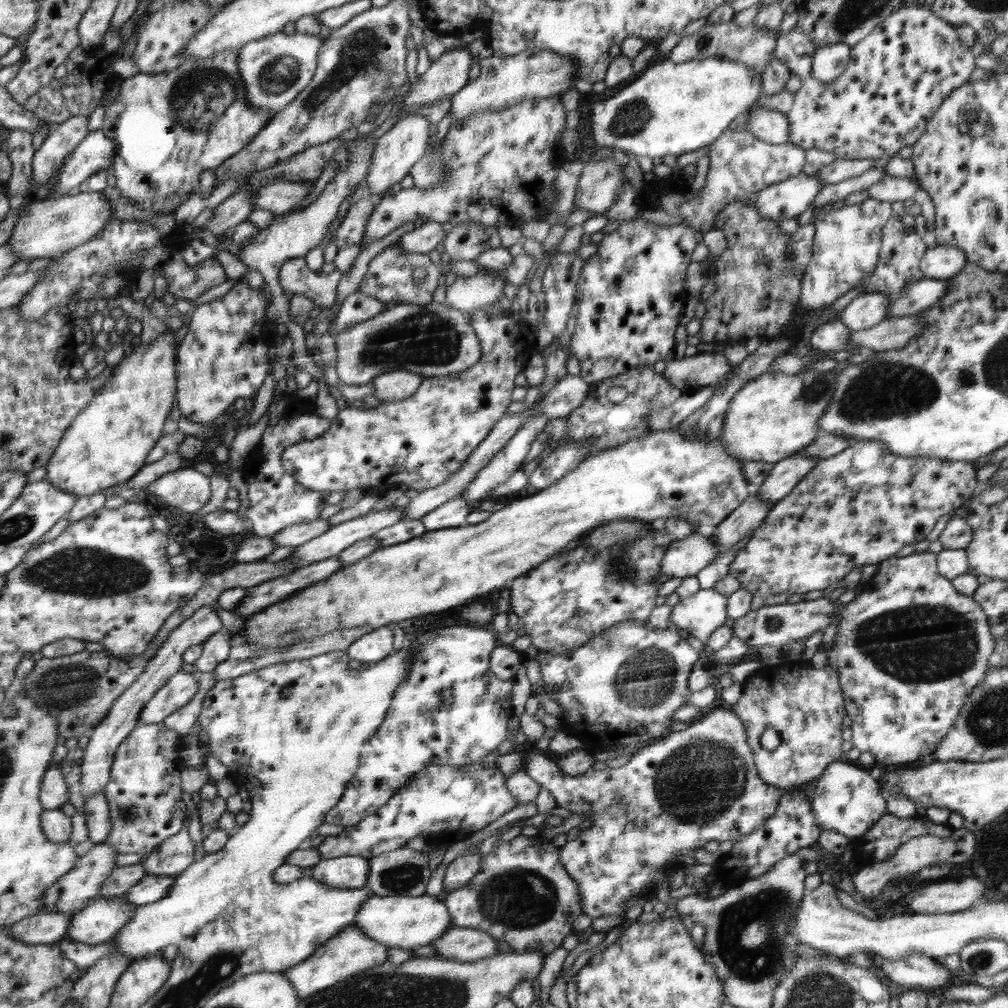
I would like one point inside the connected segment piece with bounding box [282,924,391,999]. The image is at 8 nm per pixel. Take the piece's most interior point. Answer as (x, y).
(351, 951)

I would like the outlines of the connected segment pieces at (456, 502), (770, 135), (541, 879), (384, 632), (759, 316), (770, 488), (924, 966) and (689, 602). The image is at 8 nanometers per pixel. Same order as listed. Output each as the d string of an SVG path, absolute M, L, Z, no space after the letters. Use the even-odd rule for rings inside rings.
M458 496L425 514L421 518L422 524L427 531L464 525L471 512L469 504L470 502Z
M756 102L749 108L749 115L746 131L750 131L758 140L782 145L790 139L790 125L783 112L770 110Z
M520 838L512 840L512 842L498 842L494 852L486 854L480 861L478 861L478 874L470 880L470 883L466 887L454 890L443 896L443 902L447 905L447 911L451 913L451 924L454 927L458 928L477 928L478 930L483 930L488 934L494 936L496 941L506 942L510 948L515 953L524 953L524 952L540 952L545 957L557 948L561 947L564 939L568 934L573 933L574 920L576 917L582 913L582 908L580 904L580 895L579 888L580 886L576 885L576 881L572 880L571 874L568 872L558 872L558 866L560 866L560 848L526 848L526 846L520 846L518 843Z
M377 627L355 640L345 651L352 660L375 663L390 655L396 648L392 645L392 629Z
M736 199L727 204L716 217L714 226L724 233L728 246L724 252L720 253L720 256L714 259L716 290L705 301L706 313L700 319L702 328L698 333L701 343L745 344L750 338L760 338L761 342L772 342L772 340L784 336L784 338L788 338L790 344L788 352L792 352L793 344L800 340L804 329L816 316L828 309L828 305L825 305L821 310L813 310L804 316L795 314L796 305L800 303L804 272L801 272L802 268L789 268L787 246L791 234L780 233L779 222L780 220L773 218L759 218L757 208L753 204L745 204L744 199Z
M799 453L780 460L773 464L770 476L757 488L757 494L761 496L761 500L772 504L782 500L819 462L820 459Z
M910 954L902 960L877 958L877 966L886 975L888 982L902 989L938 990L952 976L940 960L922 954Z
M700 589L672 606L667 628L692 634L706 647L709 636L724 625L727 606L726 595L714 589Z

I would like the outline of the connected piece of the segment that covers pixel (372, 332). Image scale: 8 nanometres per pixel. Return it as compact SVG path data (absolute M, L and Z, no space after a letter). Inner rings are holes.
M431 301L426 305L388 306L384 312L356 324L335 340L336 373L344 384L366 384L376 376L404 371L422 376L453 377L475 367L482 358L482 345L471 324L470 314L446 304Z

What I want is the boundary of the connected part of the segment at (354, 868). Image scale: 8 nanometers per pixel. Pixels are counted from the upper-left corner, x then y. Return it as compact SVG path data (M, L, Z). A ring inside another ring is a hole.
M340 856L321 859L303 875L322 885L340 889L360 889L366 886L369 874L369 859L360 856Z

